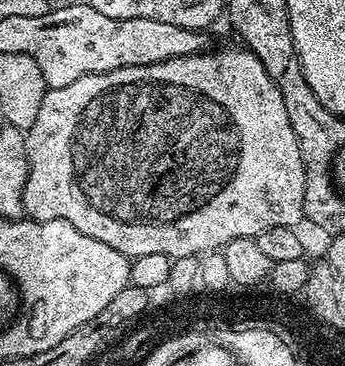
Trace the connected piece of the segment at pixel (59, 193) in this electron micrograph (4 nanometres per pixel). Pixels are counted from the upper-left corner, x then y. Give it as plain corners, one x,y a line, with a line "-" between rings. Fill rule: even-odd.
246,47
238,48
239,49
219,49
216,53
211,53
212,51
190,53
184,57
174,57
168,61
153,63
152,65
121,67
117,71
98,73
97,75
85,75
81,79
75,80
74,83
69,83
69,87
48,89
45,99
41,99
41,108
37,111
37,119
33,119
31,126
25,130
28,173
27,182
23,189
23,213
32,221
64,221
65,223
69,223
73,227
77,227
77,231
89,235
89,239
97,239
101,243
105,243
109,247
121,251
128,259
134,259
141,255
165,255
172,259
183,256
204,255
203,253
209,252
210,249
215,249
215,251
222,250
223,246
228,245
233,239
259,237
261,231
267,231
269,227
298,226
298,221
300,220
302,222
305,217
303,212
305,167
303,166
301,151
299,150
299,138
289,123
289,111
285,111
285,99
281,99
281,91
273,83
269,71
265,71
265,67
261,67
261,59
257,59
257,55

